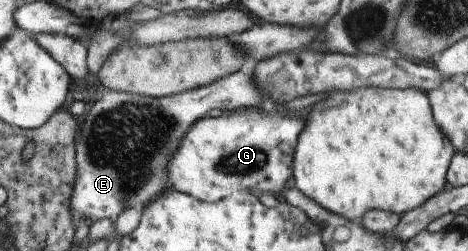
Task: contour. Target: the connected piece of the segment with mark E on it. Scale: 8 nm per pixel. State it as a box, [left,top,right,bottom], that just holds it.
[68,58,262,225]

